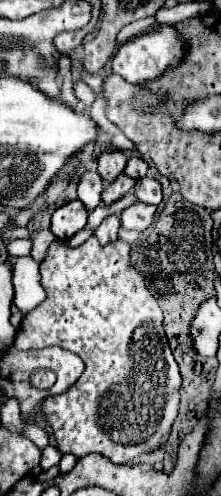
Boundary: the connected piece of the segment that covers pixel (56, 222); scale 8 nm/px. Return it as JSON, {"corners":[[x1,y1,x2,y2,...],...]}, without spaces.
{"corners":[[72,200,72,202,60,206,52,214,50,230,58,240,70,240,78,230,82,230,86,226,86,218,88,218,88,212,82,206,82,202]]}

